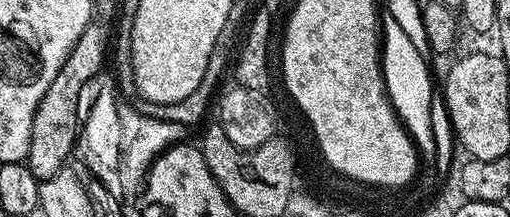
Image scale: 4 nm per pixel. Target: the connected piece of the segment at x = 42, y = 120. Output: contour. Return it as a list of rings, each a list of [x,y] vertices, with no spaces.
[[[90,25],[74,43],[69,57],[65,59],[49,89],[45,91],[45,97],[41,99],[37,113],[34,114],[29,153],[25,160],[27,167],[38,181],[43,182],[59,173],[63,166],[68,164],[69,155],[71,157],[74,154],[81,127],[79,95],[85,83],[102,72],[104,57],[105,37],[97,25]]]

